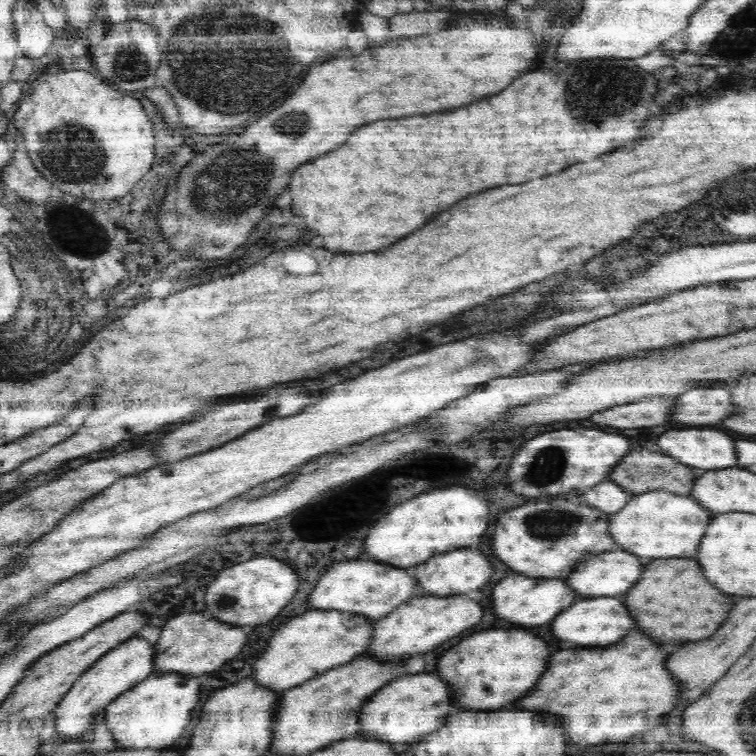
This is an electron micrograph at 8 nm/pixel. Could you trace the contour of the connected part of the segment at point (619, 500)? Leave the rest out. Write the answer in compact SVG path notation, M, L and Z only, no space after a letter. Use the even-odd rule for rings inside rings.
M612 480L600 482L593 488L578 492L578 495L582 503L611 515L624 508L626 502L634 498L634 493L627 493Z

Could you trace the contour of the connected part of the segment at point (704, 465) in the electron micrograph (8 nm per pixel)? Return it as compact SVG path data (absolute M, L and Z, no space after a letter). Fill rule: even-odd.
M708 428L668 430L660 436L658 446L668 456L692 468L722 470L738 462L734 440L724 432Z

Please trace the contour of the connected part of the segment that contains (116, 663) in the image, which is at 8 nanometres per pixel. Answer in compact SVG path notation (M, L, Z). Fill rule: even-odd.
M139 636L132 637L94 661L94 664L79 676L70 691L56 706L54 710L55 736L58 736L60 740L80 739L82 741L88 726L94 722L94 716L101 711L104 712L108 704L154 673L154 658L156 658L154 650L156 650L156 643Z

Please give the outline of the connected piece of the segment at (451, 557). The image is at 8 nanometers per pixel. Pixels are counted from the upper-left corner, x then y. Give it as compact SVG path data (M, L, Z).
M453 548L445 553L435 554L428 561L414 565L408 571L414 575L416 583L421 588L420 594L452 597L454 595L466 595L470 590L478 590L478 588L486 586L486 582L494 574L494 566L490 563L488 556L483 554L480 549L458 550L458 548Z

